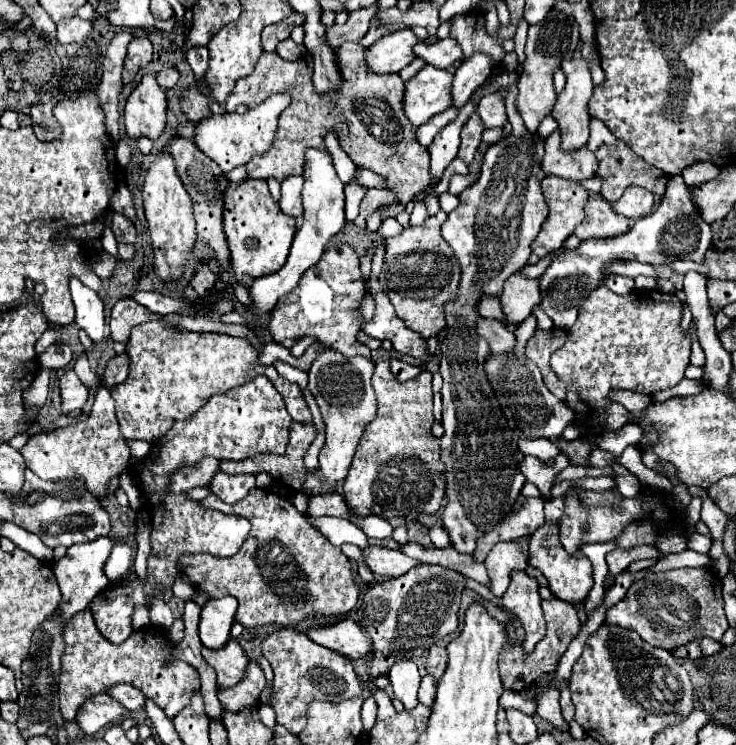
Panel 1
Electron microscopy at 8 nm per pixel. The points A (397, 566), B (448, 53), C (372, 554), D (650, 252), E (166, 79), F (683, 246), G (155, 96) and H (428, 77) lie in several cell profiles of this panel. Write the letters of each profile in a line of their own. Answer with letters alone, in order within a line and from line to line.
A C
B
D F
E
G
H

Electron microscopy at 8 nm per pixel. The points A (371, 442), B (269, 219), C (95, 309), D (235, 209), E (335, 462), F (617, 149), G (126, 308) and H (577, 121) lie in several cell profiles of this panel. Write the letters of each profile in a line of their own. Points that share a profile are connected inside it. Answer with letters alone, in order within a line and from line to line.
A
B D
C
E
F
G
H

